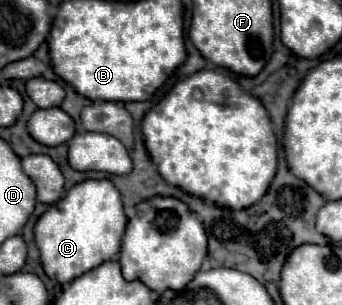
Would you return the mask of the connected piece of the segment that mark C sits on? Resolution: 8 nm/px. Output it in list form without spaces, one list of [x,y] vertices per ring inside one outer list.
[[[107,179],[77,183],[61,201],[51,205],[35,223],[35,243],[49,279],[69,283],[71,279],[109,261],[121,249],[121,237],[127,225],[121,193]]]

